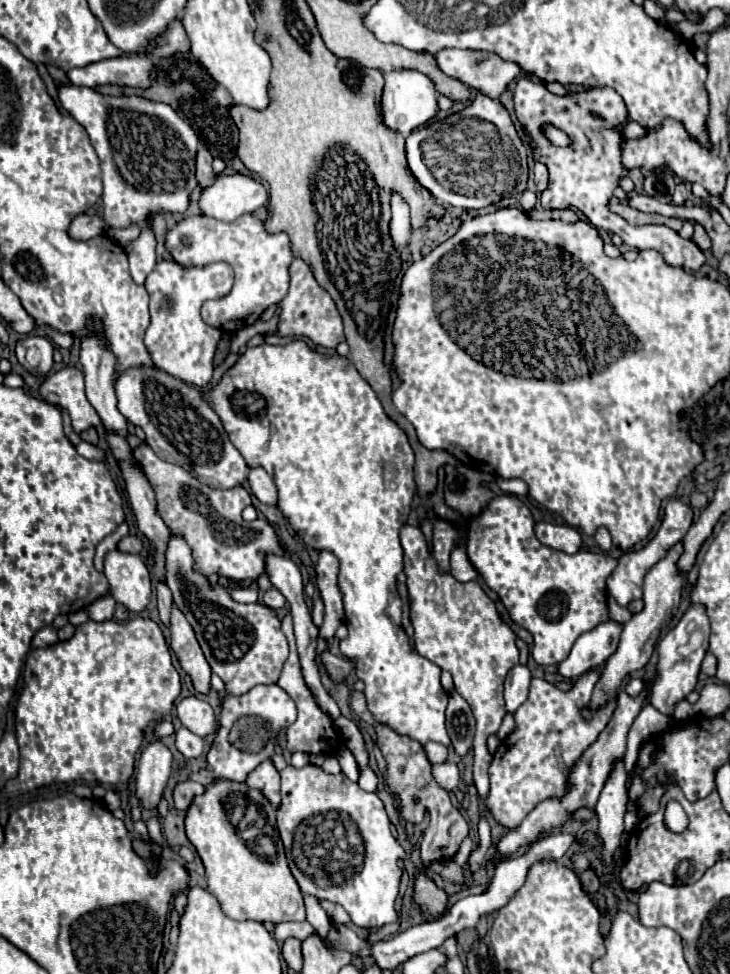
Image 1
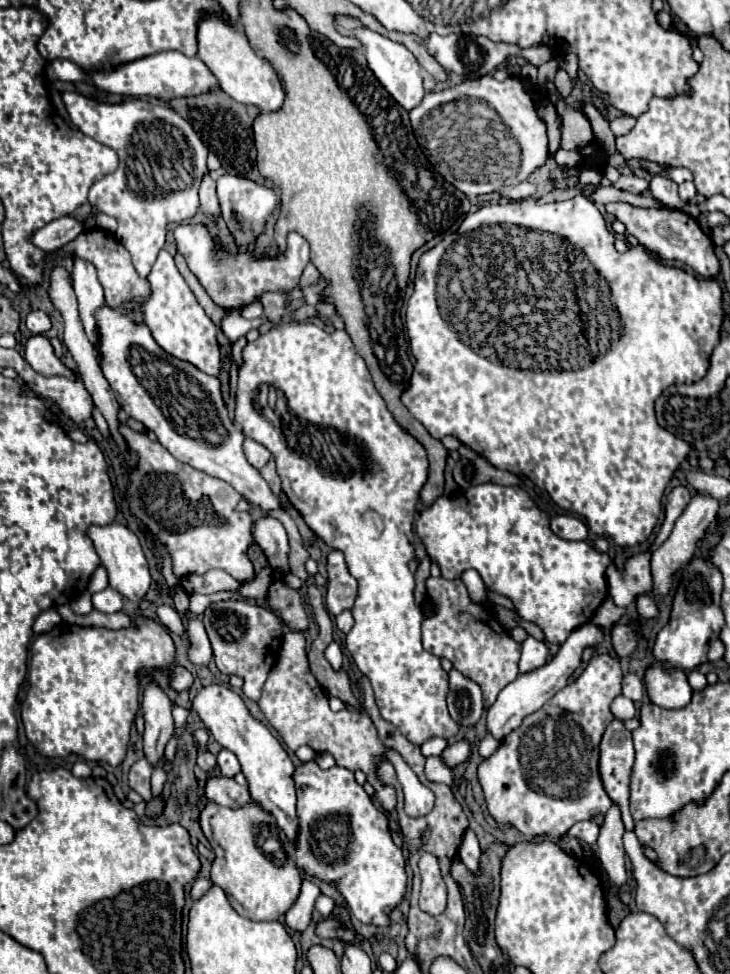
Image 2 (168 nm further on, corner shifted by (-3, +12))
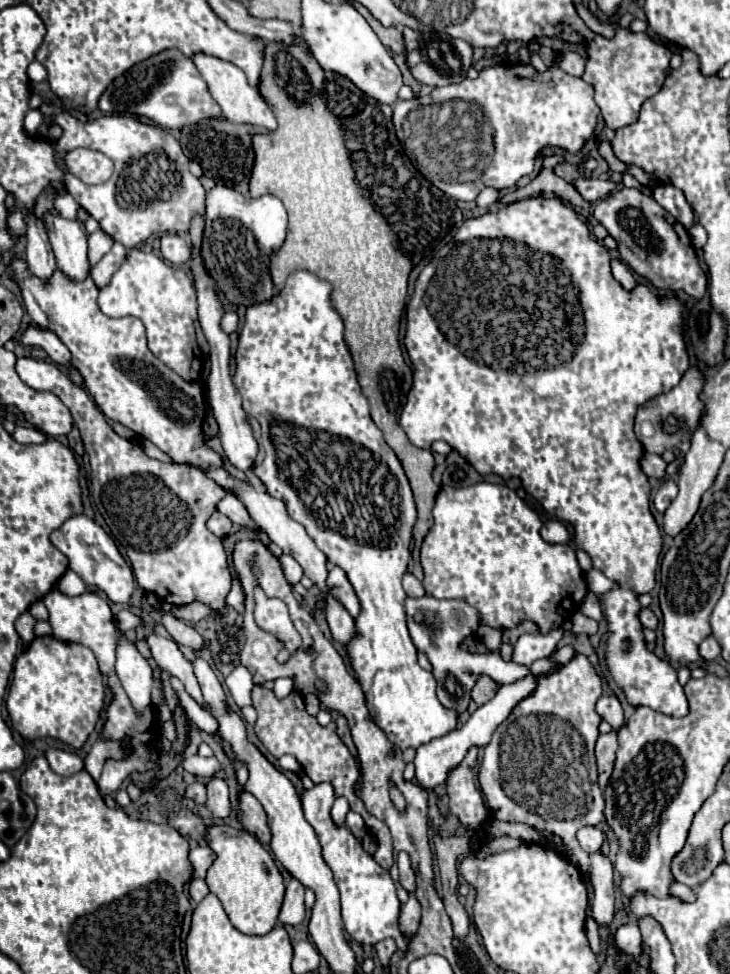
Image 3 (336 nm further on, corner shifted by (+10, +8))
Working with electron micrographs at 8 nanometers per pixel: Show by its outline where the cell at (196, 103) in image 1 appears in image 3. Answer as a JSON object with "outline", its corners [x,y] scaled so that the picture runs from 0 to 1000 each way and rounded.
{"outline":[[[279,121],[271,127],[263,127],[247,133],[247,148],[255,160],[271,166],[279,179],[288,181],[296,189],[315,191],[332,197],[334,201],[340,201],[340,183],[342,183],[345,166],[348,166],[342,142],[345,138],[353,138],[353,136],[364,136],[364,133],[345,127],[321,127],[321,125],[312,125],[310,121]]]}

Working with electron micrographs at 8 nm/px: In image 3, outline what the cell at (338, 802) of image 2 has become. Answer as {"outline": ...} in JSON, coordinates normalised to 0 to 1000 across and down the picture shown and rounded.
{"outline":[[[438,803],[430,805],[427,809],[416,809],[411,815],[411,825],[419,842],[433,854],[433,860],[441,869],[441,881],[458,895],[460,910],[466,914],[466,924],[468,924],[468,943],[471,943],[471,953],[474,957],[493,969],[518,969],[526,963],[541,965],[544,972],[556,975],[559,964],[552,961],[545,953],[545,936],[548,936],[548,926],[542,920],[540,906],[534,901],[534,895],[523,891],[510,877],[504,877],[493,862],[479,854],[474,844],[460,846],[455,842],[455,828],[460,821],[458,809],[452,803]]]}

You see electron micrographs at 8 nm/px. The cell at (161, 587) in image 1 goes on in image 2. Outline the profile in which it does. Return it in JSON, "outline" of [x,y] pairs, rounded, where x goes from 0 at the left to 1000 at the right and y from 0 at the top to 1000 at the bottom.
{"outline":[[[218,620],[215,632],[218,632],[218,639],[221,639],[223,643],[229,643],[237,651],[251,653],[251,649],[253,649],[253,647],[251,647],[251,641],[248,641],[245,630],[237,626],[237,622],[232,622],[232,620]]]}

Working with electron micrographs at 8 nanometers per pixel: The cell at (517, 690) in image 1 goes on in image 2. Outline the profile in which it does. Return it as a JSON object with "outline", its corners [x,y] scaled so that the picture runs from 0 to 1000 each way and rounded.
{"outline":[[[722,653],[722,657],[714,661],[714,678],[711,678],[711,690],[725,690],[749,680],[752,665],[744,657],[733,657],[730,653]]]}

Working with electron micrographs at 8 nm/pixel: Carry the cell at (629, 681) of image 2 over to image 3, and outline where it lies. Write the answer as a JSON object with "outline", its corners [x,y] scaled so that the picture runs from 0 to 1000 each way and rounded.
{"outline":[[[841,713],[825,715],[816,721],[816,731],[825,735],[825,739],[830,739],[833,743],[838,743],[841,749],[847,749],[855,743],[855,731],[852,731],[852,723]]]}

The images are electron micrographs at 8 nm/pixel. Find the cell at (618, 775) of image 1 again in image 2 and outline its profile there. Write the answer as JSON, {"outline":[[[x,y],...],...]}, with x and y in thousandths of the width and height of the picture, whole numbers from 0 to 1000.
{"outline":[[[845,825],[829,836],[829,844],[823,848],[821,864],[818,864],[818,879],[832,895],[834,903],[842,910],[853,910],[859,903],[859,891],[856,891],[856,873],[853,873],[853,844],[851,844],[851,834]]]}

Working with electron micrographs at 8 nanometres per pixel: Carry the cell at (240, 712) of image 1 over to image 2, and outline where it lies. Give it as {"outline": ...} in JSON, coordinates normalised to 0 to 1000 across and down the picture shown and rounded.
{"outline":[[[308,768],[297,776],[297,784],[300,784],[300,791],[303,791],[305,799],[319,799],[322,795],[330,793],[330,784],[327,784],[325,776],[319,772],[308,770]]]}

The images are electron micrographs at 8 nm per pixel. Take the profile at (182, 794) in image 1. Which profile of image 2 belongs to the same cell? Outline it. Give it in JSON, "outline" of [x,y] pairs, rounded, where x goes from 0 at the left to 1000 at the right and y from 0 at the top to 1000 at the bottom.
{"outline":[[[286,797],[281,807],[281,817],[289,823],[311,830],[330,830],[333,825],[347,823],[338,807],[327,807],[322,801],[305,797]]]}

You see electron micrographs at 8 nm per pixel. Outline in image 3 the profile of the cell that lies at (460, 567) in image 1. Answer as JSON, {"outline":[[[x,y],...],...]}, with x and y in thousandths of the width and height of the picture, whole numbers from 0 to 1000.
{"outline":[[[590,612],[578,614],[556,614],[556,632],[559,632],[559,647],[562,655],[575,669],[586,674],[592,680],[592,690],[597,694],[597,715],[603,723],[614,729],[622,729],[625,733],[638,731],[644,723],[644,708],[649,704],[649,698],[655,692],[671,692],[677,698],[688,702],[699,702],[715,694],[723,694],[723,686],[710,686],[710,682],[690,680],[685,676],[682,684],[682,674],[649,674],[644,669],[627,667],[627,661],[649,651],[658,643],[658,632],[649,622],[644,622],[638,616],[625,614],[625,616],[597,616]]]}

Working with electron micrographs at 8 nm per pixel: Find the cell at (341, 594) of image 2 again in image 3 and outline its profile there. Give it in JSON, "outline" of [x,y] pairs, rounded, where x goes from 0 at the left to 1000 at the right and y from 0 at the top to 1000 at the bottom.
{"outline":[[[458,581],[449,587],[447,593],[447,602],[449,602],[449,612],[458,612],[474,626],[479,632],[490,632],[490,614],[485,612],[485,604],[474,593],[474,587],[463,581]]]}

